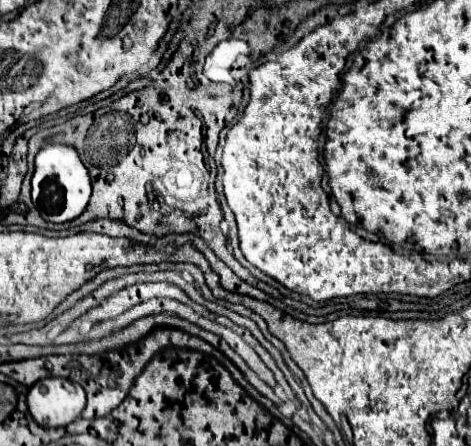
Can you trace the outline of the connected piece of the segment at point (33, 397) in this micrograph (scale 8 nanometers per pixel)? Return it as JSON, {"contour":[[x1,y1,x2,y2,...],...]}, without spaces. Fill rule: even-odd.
{"contour":[[45,377,27,393,27,409,41,427,65,427,81,417,83,407,85,391,69,379]]}

